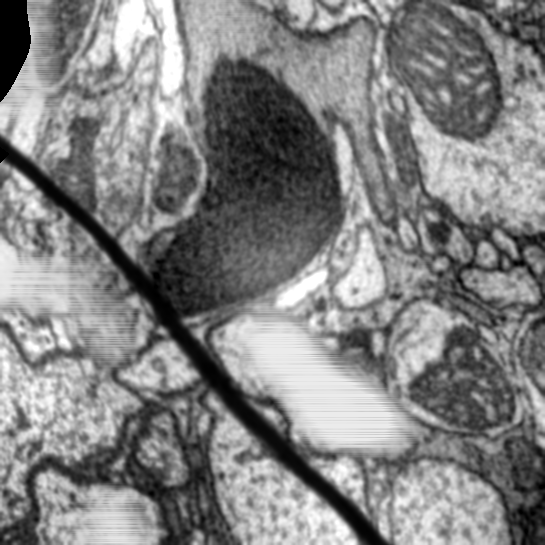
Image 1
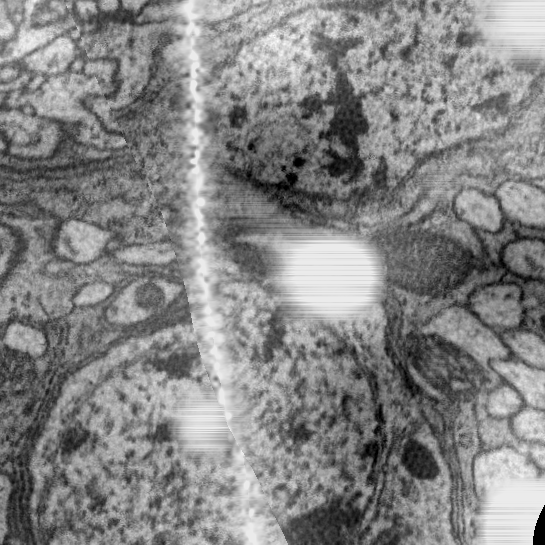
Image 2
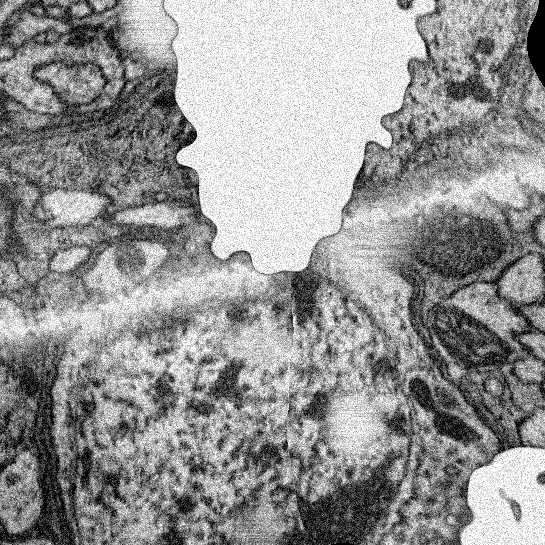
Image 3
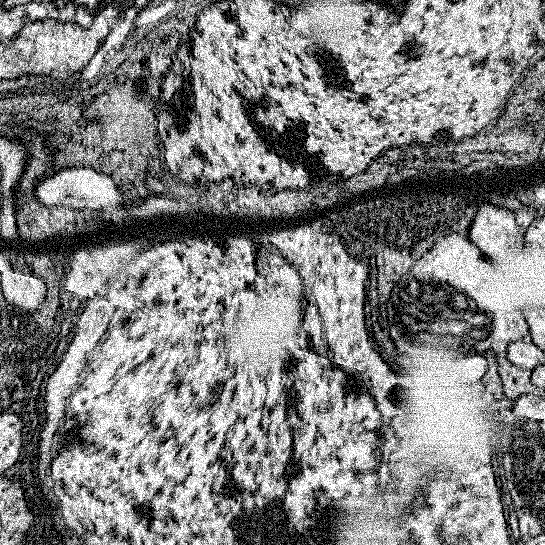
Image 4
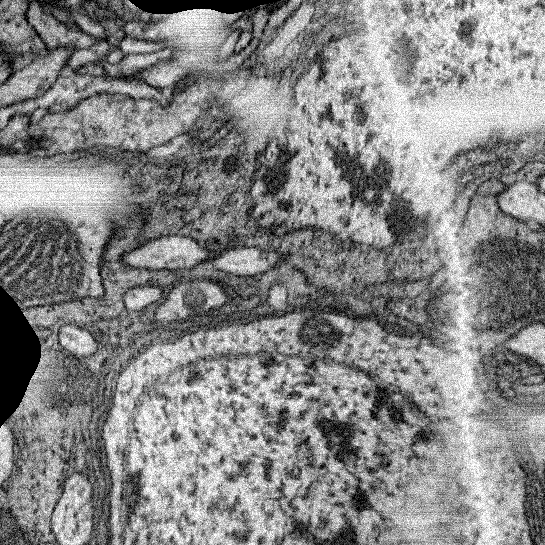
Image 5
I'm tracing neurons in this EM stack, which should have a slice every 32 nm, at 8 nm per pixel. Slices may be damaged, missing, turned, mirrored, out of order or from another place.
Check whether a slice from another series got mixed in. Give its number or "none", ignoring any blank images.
1

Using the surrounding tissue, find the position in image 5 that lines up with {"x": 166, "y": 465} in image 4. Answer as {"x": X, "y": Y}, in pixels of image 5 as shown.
{"x": 225, "y": 524}

